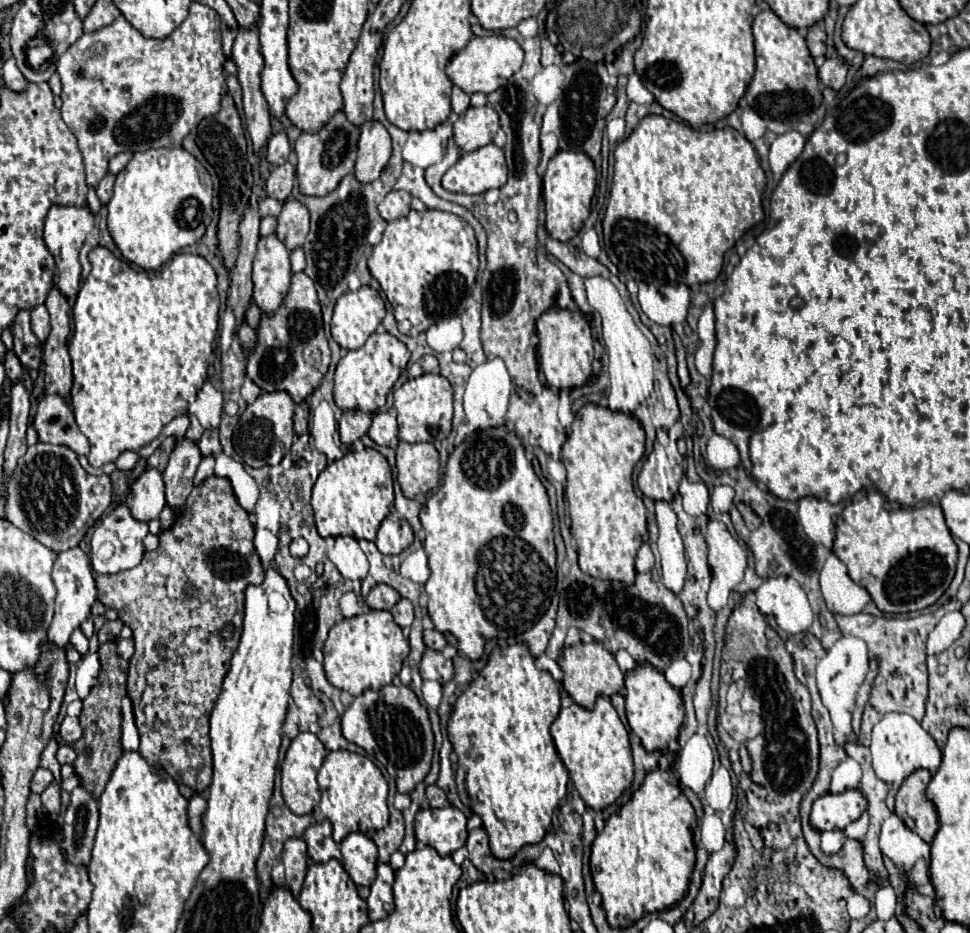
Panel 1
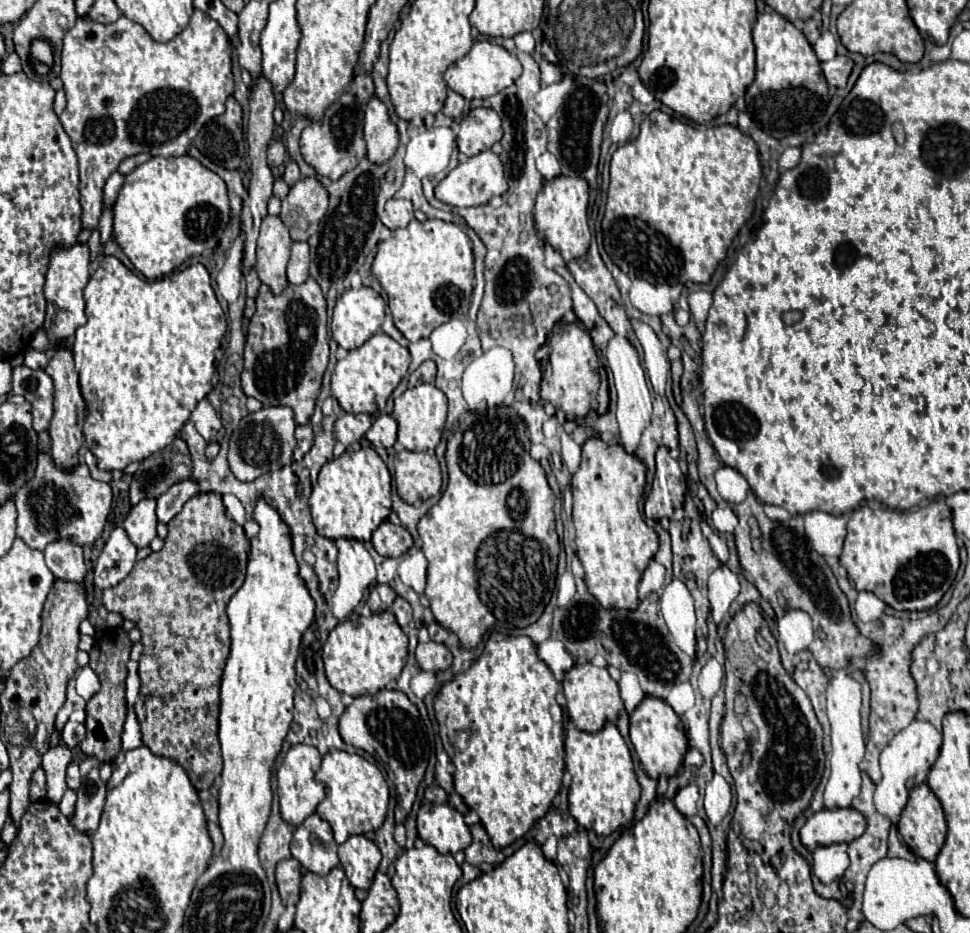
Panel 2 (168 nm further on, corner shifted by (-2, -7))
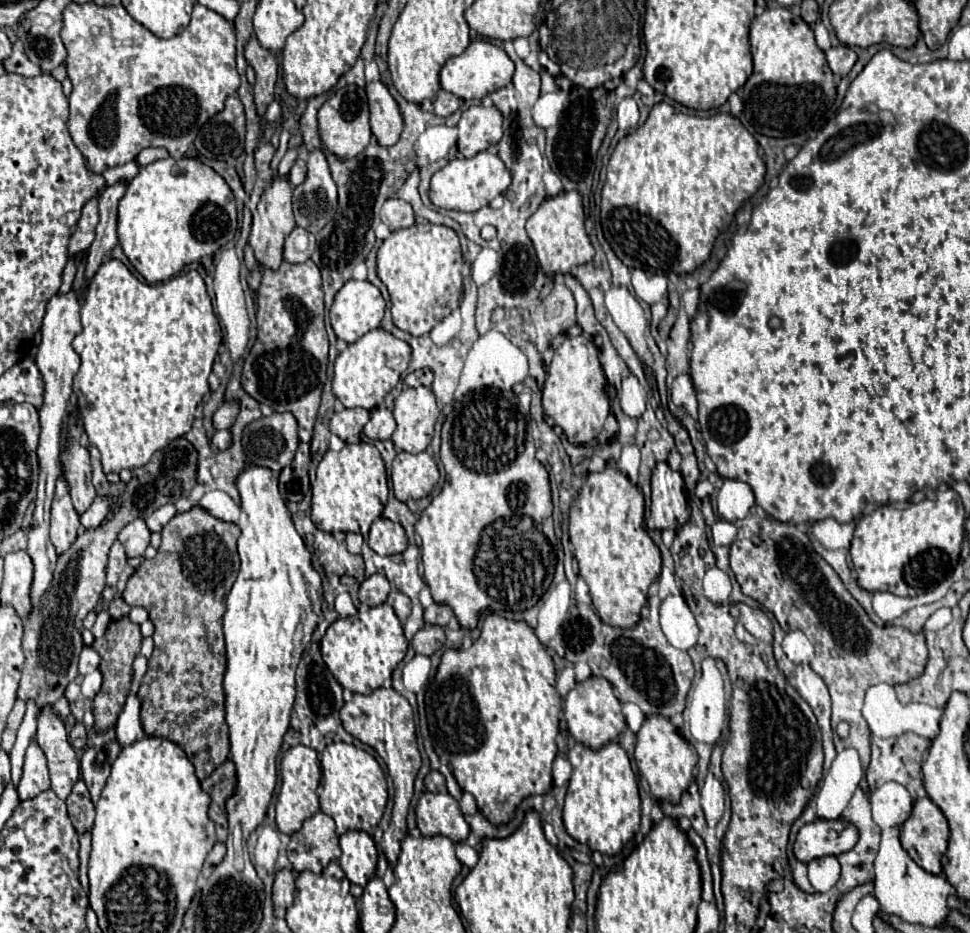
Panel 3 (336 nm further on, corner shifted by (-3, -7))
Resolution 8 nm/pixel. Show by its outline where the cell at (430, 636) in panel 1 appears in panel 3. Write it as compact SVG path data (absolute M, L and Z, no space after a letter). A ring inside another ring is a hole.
M434 603L434 605L430 605L428 609L424 609L424 621L426 621L426 625L446 627L448 621L452 619L452 615L454 615L454 613L450 611L448 605L438 605L438 603Z

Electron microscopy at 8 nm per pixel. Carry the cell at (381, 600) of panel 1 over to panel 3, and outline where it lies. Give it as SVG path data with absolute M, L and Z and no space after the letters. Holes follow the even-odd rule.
M372 575L368 577L362 585L360 585L360 601L368 607L376 607L382 605L390 593L392 585L388 583L388 579L384 575Z

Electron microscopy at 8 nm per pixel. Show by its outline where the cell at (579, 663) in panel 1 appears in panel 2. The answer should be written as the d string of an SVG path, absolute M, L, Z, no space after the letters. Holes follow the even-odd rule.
M591 663L575 665L569 673L565 673L563 693L565 693L565 699L567 699L569 719L579 731L597 733L605 727L605 723L615 723L617 717L619 717L619 711L623 709L623 701L621 701L621 695L619 695L617 681L611 679L607 669L595 667Z

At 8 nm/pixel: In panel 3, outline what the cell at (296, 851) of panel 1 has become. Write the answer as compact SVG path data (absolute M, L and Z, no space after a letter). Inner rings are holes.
M280 869L274 879L274 889L272 889L272 901L274 901L274 915L284 917L286 909L294 903L294 893L296 893L296 883L294 883L294 873L290 869Z

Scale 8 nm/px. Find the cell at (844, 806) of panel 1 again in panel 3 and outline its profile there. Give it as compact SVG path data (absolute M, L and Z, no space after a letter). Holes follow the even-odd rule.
M816 819L806 823L796 837L794 855L808 863L824 855L840 855L850 851L858 841L858 829L844 819Z

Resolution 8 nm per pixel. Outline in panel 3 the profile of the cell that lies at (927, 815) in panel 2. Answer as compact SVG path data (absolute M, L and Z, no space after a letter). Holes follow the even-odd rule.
M918 799L900 829L902 847L928 873L942 873L942 857L948 845L948 821L930 799Z

